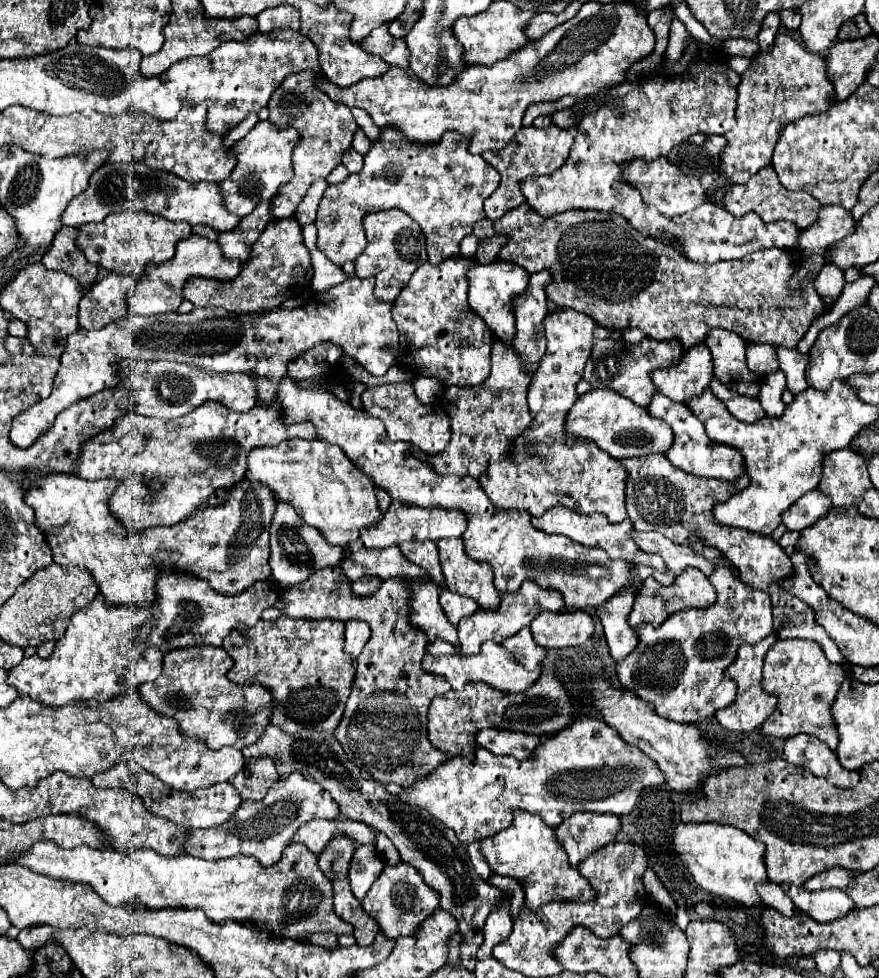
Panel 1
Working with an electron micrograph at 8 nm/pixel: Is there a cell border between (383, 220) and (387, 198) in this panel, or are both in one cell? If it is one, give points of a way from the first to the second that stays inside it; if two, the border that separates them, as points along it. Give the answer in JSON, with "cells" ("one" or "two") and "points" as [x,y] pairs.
{"cells":"two","points":[[362,254],[367,247],[363,218],[368,213],[399,209],[410,215],[418,223],[419,228],[422,229]]}

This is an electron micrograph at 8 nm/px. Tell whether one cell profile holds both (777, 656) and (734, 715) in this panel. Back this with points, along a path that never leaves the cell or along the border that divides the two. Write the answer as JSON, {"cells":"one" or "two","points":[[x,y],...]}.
{"cells":"two","points":[[760,728],[768,720],[768,717],[774,713],[778,704],[778,698],[768,693],[762,687],[764,659],[772,645],[776,643],[777,638]]}

